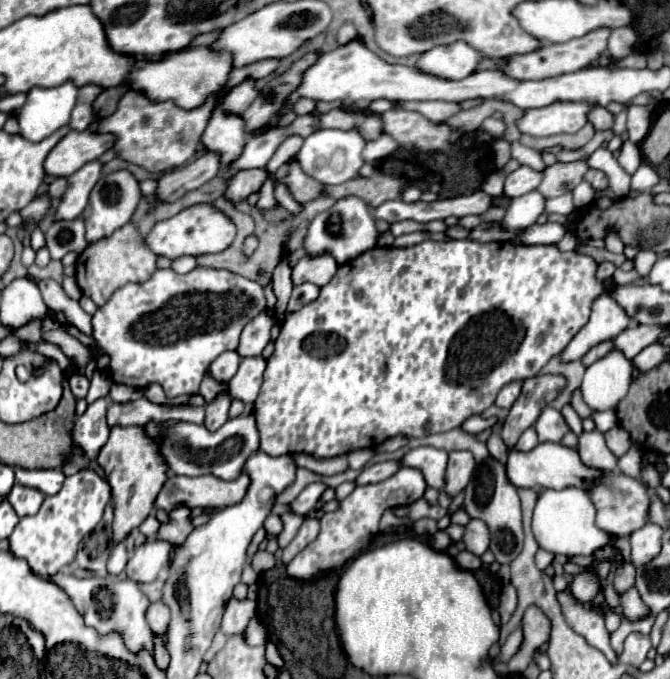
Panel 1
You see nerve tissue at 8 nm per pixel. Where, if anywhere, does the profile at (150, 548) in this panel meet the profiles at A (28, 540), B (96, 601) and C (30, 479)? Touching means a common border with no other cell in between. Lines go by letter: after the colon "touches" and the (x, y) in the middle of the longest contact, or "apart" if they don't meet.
A: apart
B: touches (131, 579)
C: apart

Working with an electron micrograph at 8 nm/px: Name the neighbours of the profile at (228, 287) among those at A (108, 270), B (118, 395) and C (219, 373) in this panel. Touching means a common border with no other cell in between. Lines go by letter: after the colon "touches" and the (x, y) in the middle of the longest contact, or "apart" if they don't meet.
A: touches (125, 284)
B: touches (127, 385)
C: touches (219, 356)

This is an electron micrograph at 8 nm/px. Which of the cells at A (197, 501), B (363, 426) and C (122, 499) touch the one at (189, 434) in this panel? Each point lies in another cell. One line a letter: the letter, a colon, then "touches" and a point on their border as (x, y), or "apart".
A: touches (207, 474)
B: touches (256, 427)
C: touches (159, 447)

